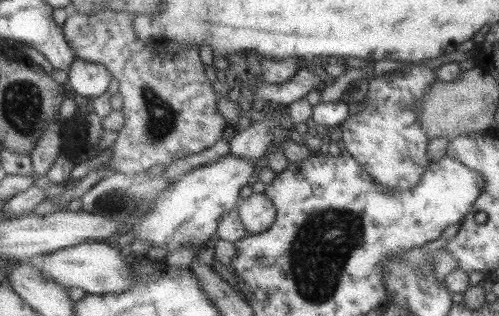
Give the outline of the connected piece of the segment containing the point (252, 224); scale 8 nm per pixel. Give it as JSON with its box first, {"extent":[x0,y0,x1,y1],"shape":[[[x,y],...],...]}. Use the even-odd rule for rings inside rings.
{"extent":[238,193,276,235],"shape":[[[253,193],[238,204],[238,213],[249,235],[265,232],[276,219],[276,208],[265,193]]]}

